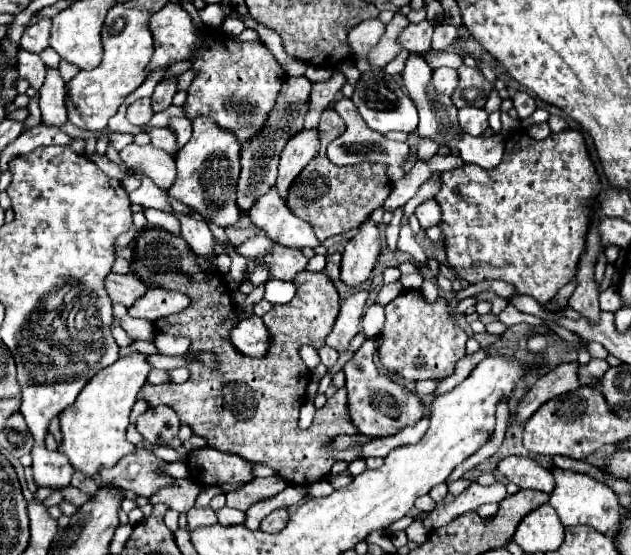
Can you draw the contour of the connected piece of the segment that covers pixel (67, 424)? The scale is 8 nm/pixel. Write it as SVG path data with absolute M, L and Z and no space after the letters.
M133 352L129 356L119 358L113 366L107 366L99 374L89 380L89 386L81 390L77 402L69 406L69 410L61 412L61 452L69 456L69 462L75 470L85 472L87 476L97 474L101 466L115 466L125 454L133 454L137 448L125 438L125 430L129 426L131 408L147 384L147 374L151 372L151 364L145 354Z

